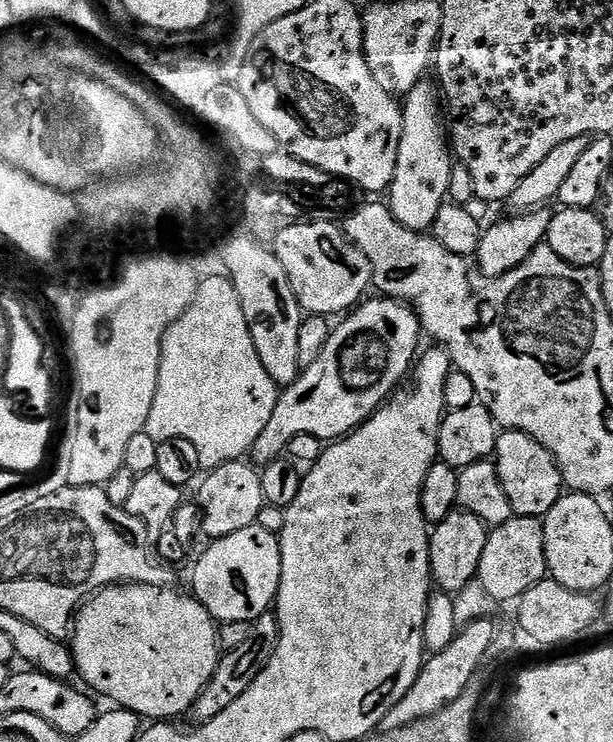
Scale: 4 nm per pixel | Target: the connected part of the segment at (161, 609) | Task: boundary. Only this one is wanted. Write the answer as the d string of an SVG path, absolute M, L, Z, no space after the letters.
M113 584L111 588L104 588L101 592L97 592L95 596L89 596L80 605L74 617L74 627L70 632L72 663L78 676L80 672L81 678L89 684L87 687L97 697L105 696L106 699L113 700L111 702L113 705L130 710L135 716L148 722L172 722L177 719L175 716L180 716L183 712L184 715L191 713L198 694L202 694L202 690L210 682L222 655L222 649L218 643L217 621L212 619L212 616L200 605L200 601L195 596L191 594L183 596L182 593L175 592L176 590L175 587L159 584Z

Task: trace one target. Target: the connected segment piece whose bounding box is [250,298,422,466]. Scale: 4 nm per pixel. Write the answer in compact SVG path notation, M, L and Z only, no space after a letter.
M365 299L351 309L339 321L341 324L333 327L318 358L279 393L274 414L266 422L266 430L258 434L258 442L254 442L250 453L257 465L281 459L287 453L288 443L298 434L310 434L321 442L339 440L372 419L381 404L401 387L400 379L409 375L418 356L416 347L422 341L420 320L407 304L375 299Z

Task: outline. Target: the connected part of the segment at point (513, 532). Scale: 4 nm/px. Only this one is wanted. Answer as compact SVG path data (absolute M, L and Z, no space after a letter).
M513 515L511 520L489 531L486 550L482 550L478 578L482 586L486 586L486 594L490 594L490 598L497 602L519 601L520 596L530 590L530 586L548 575L546 534L541 517Z

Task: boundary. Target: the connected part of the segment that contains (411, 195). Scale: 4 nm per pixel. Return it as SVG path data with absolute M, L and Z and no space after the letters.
M431 79L421 80L414 90L403 99L402 107L402 142L398 142L398 166L394 170L392 187L389 189L388 205L395 214L396 220L408 229L427 231L431 229L438 210L447 201L450 190L450 174L454 163L454 153L450 147L450 133L446 127L446 116L442 111L442 93Z

